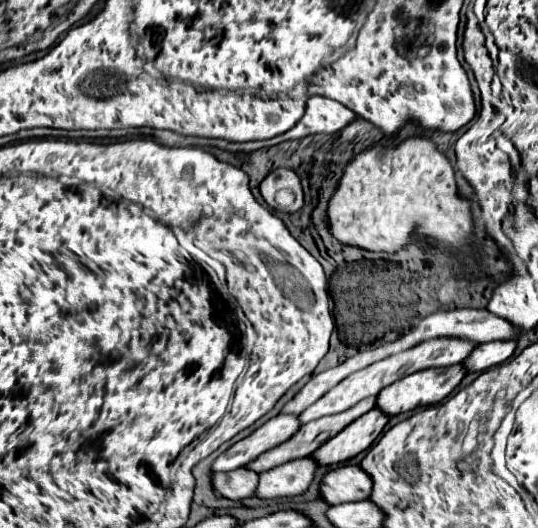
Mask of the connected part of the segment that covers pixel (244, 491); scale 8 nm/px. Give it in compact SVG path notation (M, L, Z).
M238 467L228 473L214 473L212 475L214 491L222 497L236 499L236 501L254 495L258 479L260 479L260 475L256 475L256 471L248 471L246 467Z

